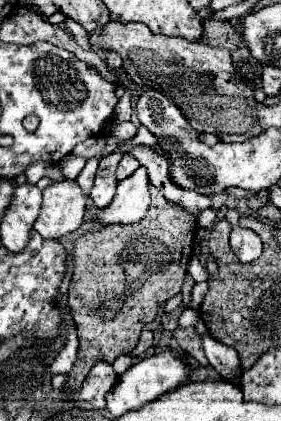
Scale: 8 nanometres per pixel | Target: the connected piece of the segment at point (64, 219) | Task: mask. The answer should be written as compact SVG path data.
M76 181L52 183L44 189L42 211L34 229L44 239L60 239L82 225L86 213L86 195Z

